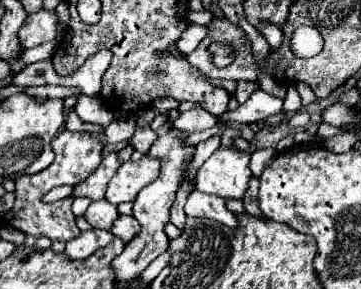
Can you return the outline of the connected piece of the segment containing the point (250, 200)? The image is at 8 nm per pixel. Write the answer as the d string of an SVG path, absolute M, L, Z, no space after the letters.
M252 178L252 180L250 180L250 186L248 186L248 190L246 190L242 202L244 202L244 208L246 208L246 212L248 212L250 216L256 216L256 218L266 220L266 216L264 216L262 210L258 208L258 178Z

